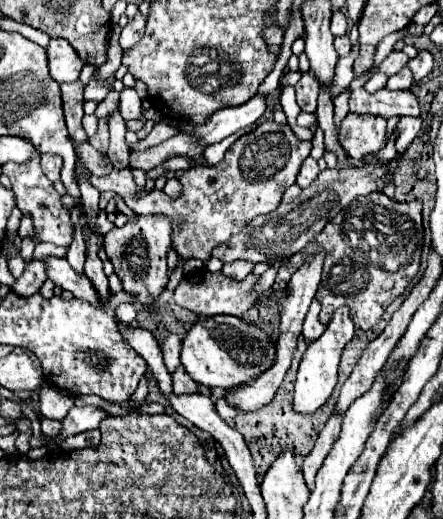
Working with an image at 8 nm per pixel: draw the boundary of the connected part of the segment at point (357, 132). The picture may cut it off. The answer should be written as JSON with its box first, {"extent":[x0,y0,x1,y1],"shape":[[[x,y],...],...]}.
{"extent":[338,113,386,161],"shape":[[[348,113],[338,129],[338,139],[344,151],[352,159],[360,161],[362,155],[384,147],[384,133],[386,133],[384,117]]]}

